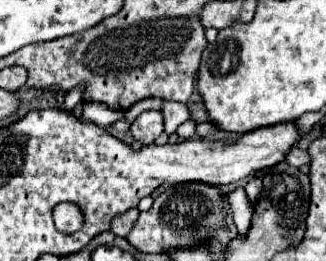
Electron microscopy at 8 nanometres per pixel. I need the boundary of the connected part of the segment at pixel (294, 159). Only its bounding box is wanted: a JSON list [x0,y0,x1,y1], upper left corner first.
[286,146,310,168]

